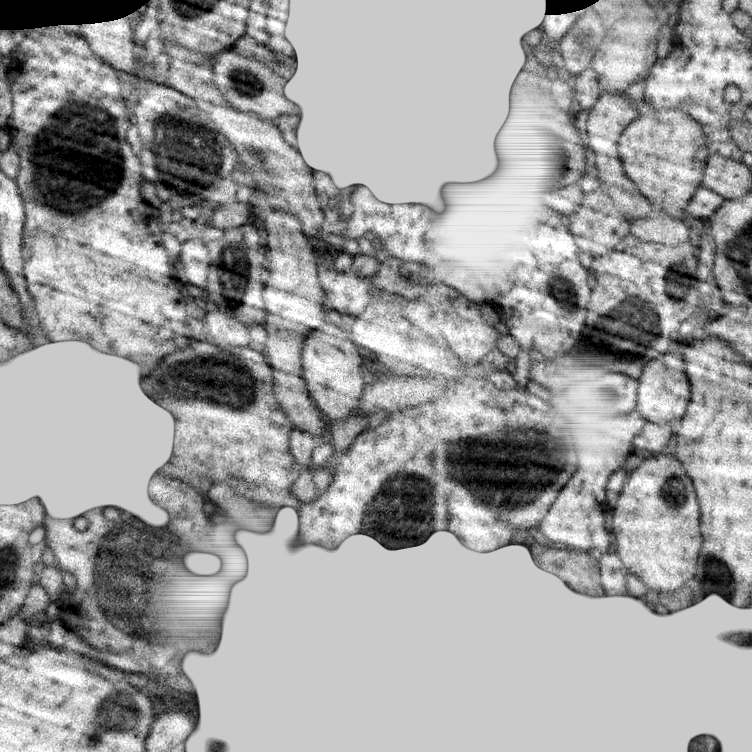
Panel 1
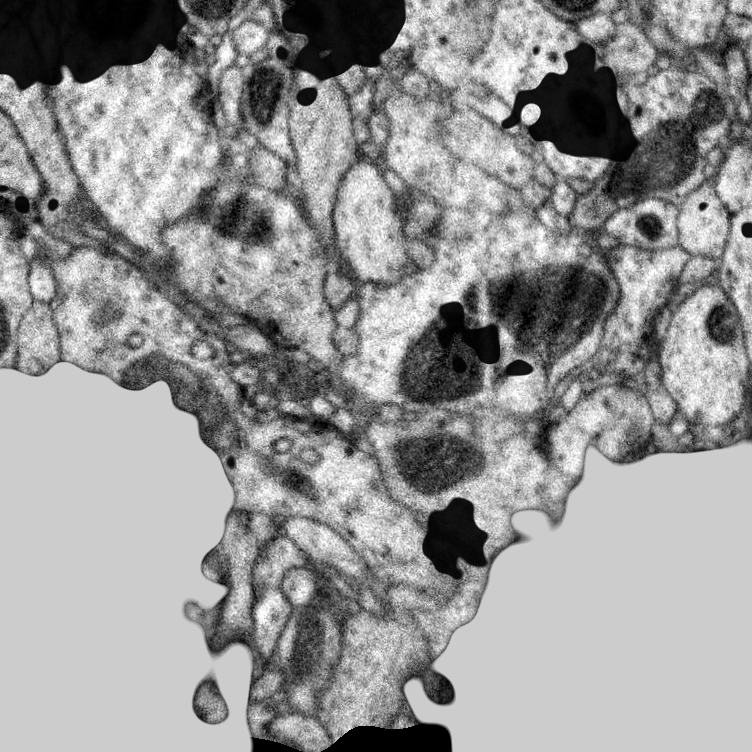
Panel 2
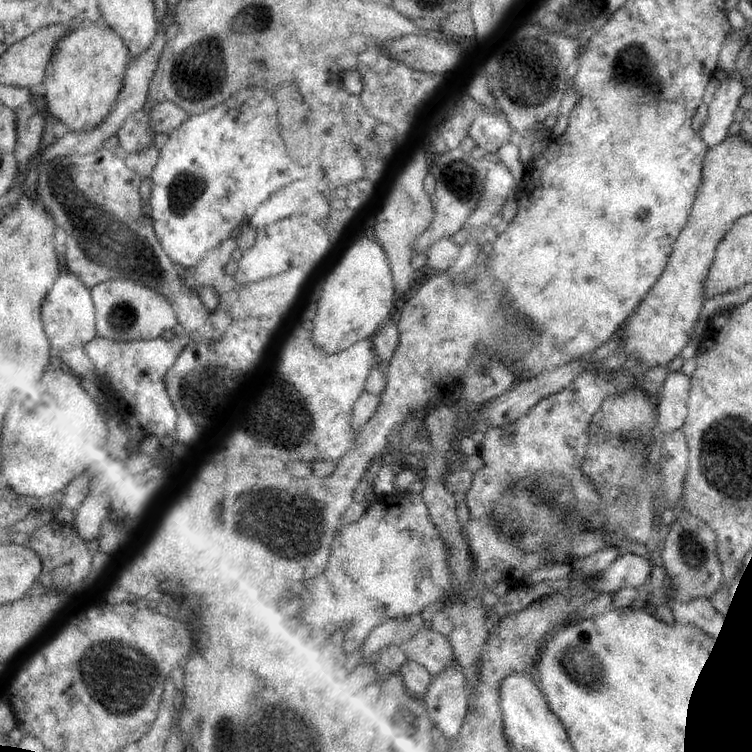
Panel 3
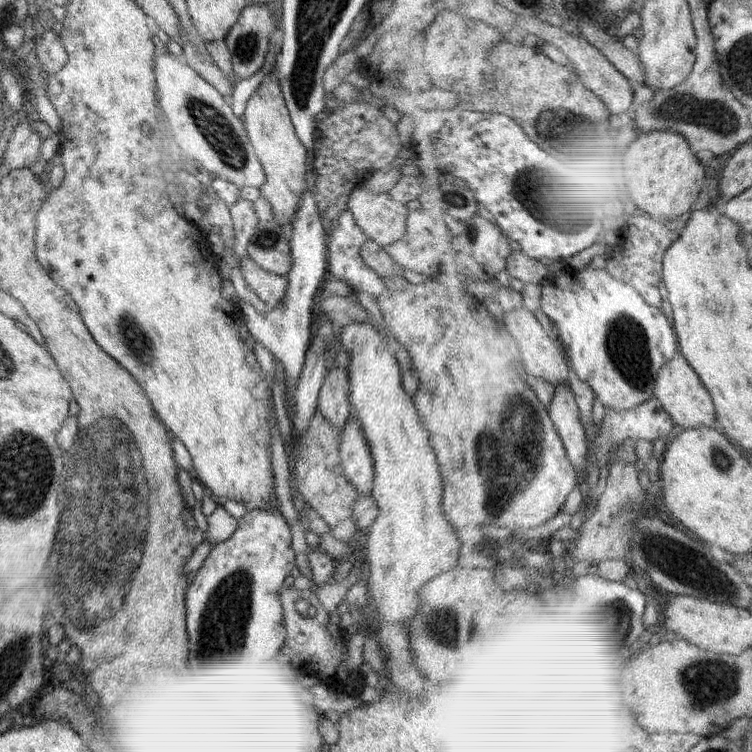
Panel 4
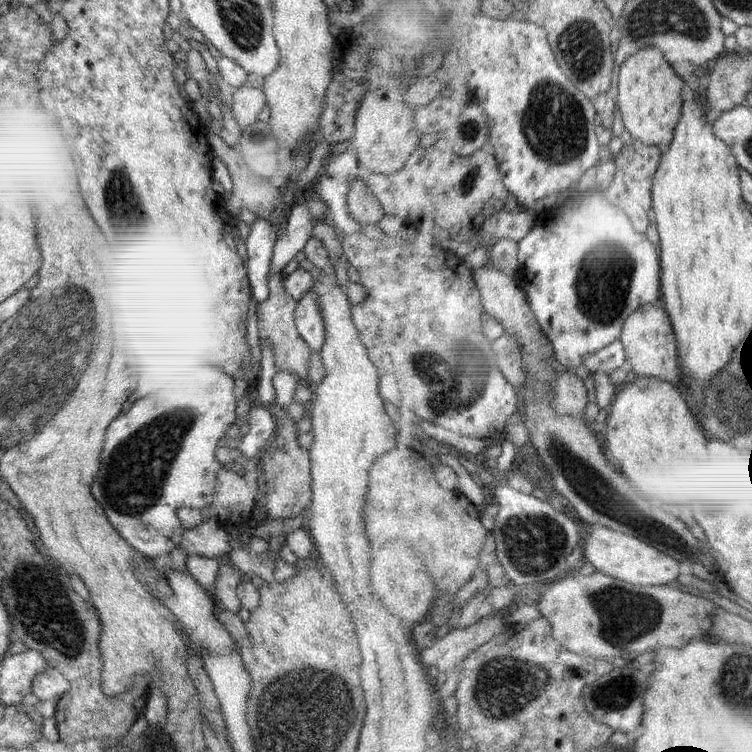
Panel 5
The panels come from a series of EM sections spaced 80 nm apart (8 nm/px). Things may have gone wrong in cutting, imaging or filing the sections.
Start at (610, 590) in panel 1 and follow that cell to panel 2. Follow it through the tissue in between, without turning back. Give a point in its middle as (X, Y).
(667, 407)

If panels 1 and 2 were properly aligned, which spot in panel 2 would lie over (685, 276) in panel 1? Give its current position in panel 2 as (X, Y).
(712, 101)

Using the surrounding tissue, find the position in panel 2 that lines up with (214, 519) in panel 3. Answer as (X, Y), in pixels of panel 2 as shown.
(502, 470)

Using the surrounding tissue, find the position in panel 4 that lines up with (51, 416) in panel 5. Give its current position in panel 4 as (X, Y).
(131, 578)

